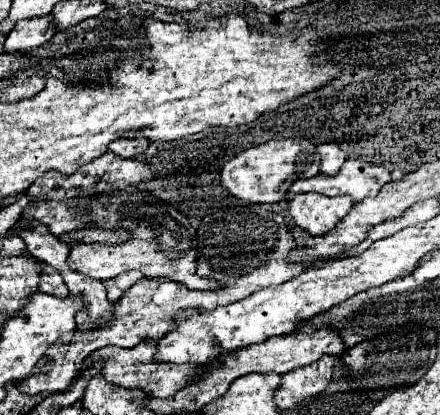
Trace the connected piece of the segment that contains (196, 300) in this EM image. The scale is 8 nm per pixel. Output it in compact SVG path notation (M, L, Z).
M140 278L124 296L122 300L116 304L116 318L110 326L92 332L88 336L78 336L76 340L72 340L72 344L68 344L68 348L64 350L64 366L52 366L44 372L40 372L40 376L30 376L28 380L20 382L20 392L24 394L38 394L38 392L56 392L60 388L68 388L68 382L72 382L76 370L82 368L82 362L96 350L114 344L120 348L132 348L138 342L152 338L152 340L160 340L160 336L172 332L172 328L176 328L176 316L178 310L212 310L214 306L220 304L230 304L238 300L238 284L224 284L222 288L214 288L214 290L190 290L184 284L172 282L172 280L162 280L162 278Z

